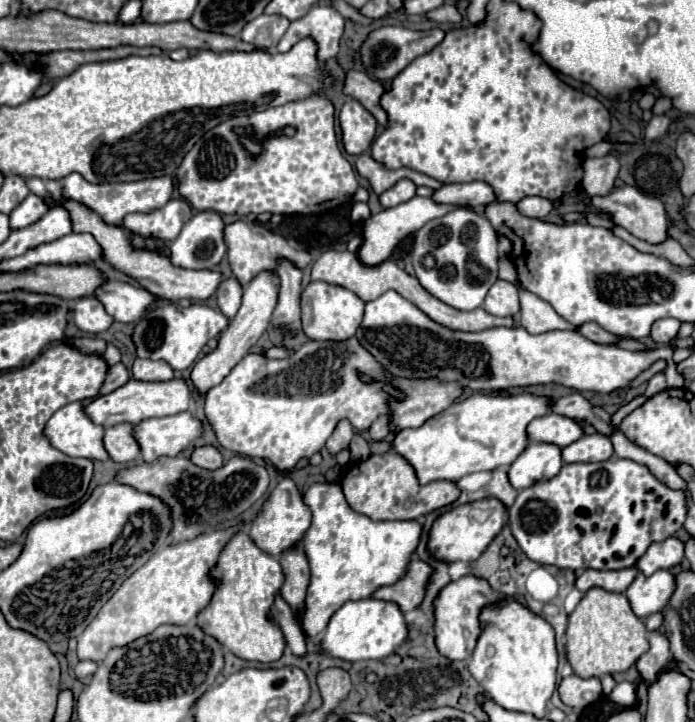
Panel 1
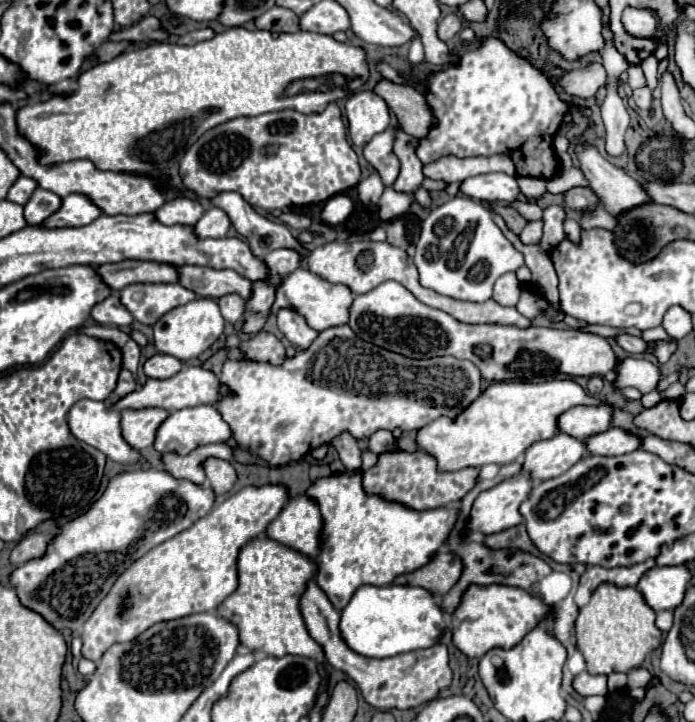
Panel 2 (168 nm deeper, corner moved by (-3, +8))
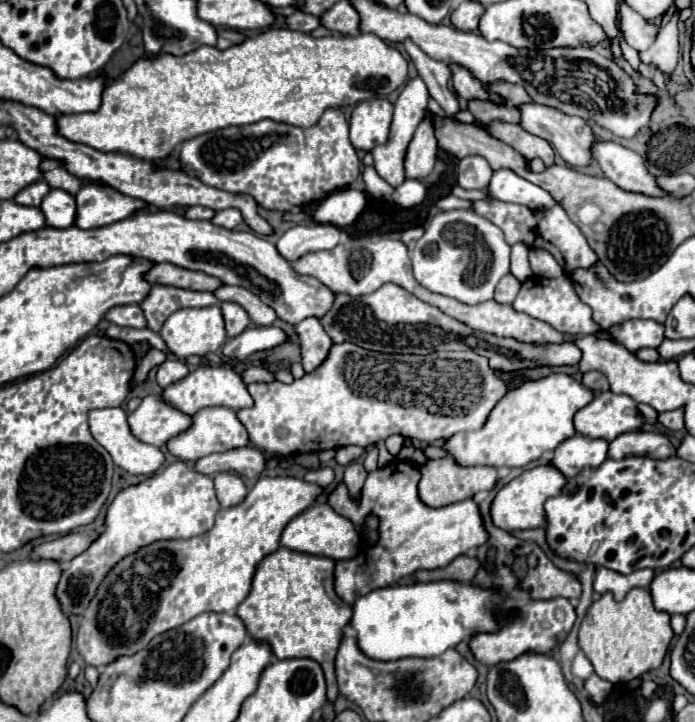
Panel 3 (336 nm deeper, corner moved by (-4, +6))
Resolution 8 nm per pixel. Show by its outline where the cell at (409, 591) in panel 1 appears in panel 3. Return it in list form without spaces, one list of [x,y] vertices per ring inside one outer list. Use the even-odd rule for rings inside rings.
[[[459,556],[445,568],[417,570],[413,576],[417,582],[435,582],[441,578],[457,578],[457,582],[471,582],[479,570],[479,560],[475,556]]]

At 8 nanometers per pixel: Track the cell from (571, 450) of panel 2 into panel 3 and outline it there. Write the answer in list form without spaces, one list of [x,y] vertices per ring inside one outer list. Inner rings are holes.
[[[573,436],[553,452],[553,466],[559,468],[567,478],[577,476],[583,468],[597,468],[607,460],[609,442],[603,438],[589,438],[589,436]]]

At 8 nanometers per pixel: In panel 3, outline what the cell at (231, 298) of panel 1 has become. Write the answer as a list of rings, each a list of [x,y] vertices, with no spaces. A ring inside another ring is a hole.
[[[223,302],[221,310],[223,310],[223,318],[225,318],[227,336],[231,336],[231,338],[241,334],[249,326],[249,322],[251,322],[247,312],[239,304],[235,304],[235,302]]]

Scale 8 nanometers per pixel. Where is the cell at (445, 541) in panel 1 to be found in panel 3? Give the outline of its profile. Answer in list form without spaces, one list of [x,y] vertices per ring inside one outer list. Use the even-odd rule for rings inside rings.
[[[537,466],[531,470],[525,470],[519,478],[511,480],[507,486],[503,486],[491,506],[491,518],[495,526],[501,526],[503,530],[529,530],[529,528],[541,528],[545,526],[545,500],[549,496],[561,494],[565,488],[567,478],[555,468],[555,466]]]

